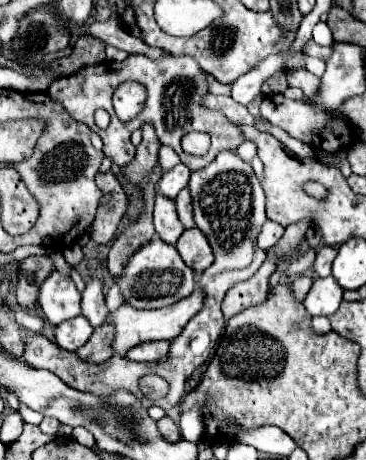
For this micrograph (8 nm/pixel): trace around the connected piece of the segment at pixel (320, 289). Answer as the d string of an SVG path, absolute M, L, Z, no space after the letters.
M333 277L315 279L303 305L309 315L331 315L343 301L343 287Z

